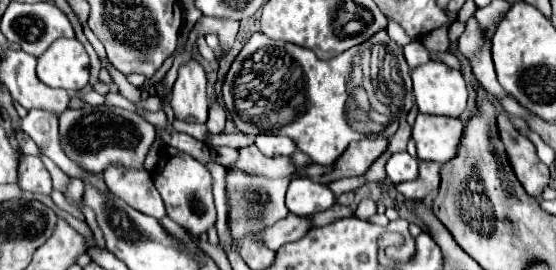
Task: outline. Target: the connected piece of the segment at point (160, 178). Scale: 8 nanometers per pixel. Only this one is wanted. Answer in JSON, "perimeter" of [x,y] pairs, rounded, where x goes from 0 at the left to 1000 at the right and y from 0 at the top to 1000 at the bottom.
{"perimeter":[[[293,537],[286,552],[286,604],[275,633],[275,670],[286,722],[293,730],[304,804],[315,826],[322,826],[329,848],[344,856],[347,870],[362,870],[379,833],[387,833],[387,752],[383,752],[383,715],[379,715],[383,656],[369,604],[347,589],[333,559]]]}

